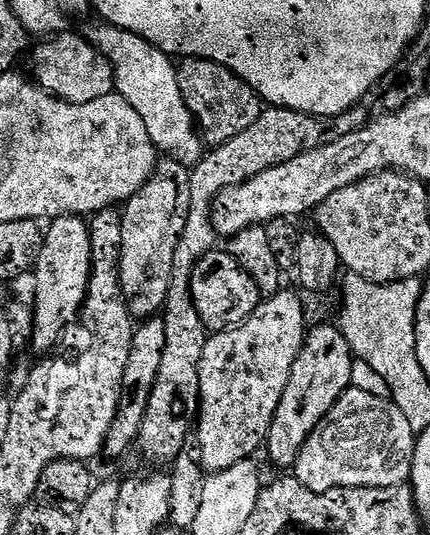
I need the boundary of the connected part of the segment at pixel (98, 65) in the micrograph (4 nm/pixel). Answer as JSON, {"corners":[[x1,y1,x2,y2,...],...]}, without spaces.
{"corners":[[66,31,45,41,33,53,33,73,36,84,53,96,72,105,91,103,114,92,114,67,80,32]]}

